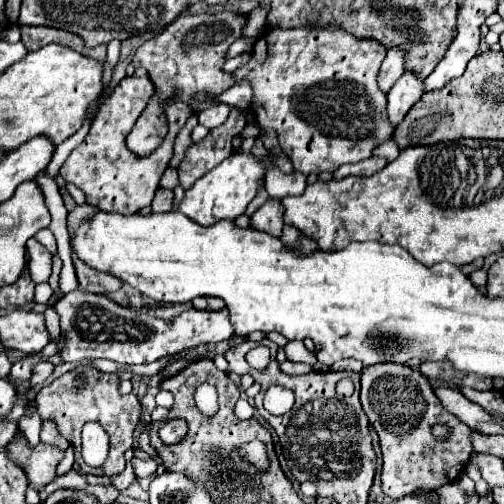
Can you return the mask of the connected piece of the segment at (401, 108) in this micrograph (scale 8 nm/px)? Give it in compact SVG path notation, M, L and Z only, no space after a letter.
M406 71L394 87L388 91L388 119L396 127L408 109L424 95L424 79L420 79L416 73Z

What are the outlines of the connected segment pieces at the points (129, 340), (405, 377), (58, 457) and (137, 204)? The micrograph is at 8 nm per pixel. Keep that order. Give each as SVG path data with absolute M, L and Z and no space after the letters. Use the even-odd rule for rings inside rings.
M76 289L72 293L66 293L56 303L56 311L60 315L60 327L66 333L66 345L62 349L64 361L100 357L100 359L112 359L128 365L152 363L164 355L182 351L186 347L212 343L212 341L226 341L234 335L228 307L220 311L196 311L194 307L190 307L188 311L178 315L172 323L166 323L146 313L128 311L126 307L116 305L104 295Z
M376 363L376 367L362 369L360 383L362 409L380 437L384 459L380 475L382 491L398 499L416 489L438 489L446 483L454 483L466 469L472 453L470 427L440 405L428 377L402 363ZM436 423L450 427L448 439L436 441L432 433Z
M22 437L8 445L8 453L14 463L18 463L30 481L30 487L40 491L44 485L54 481L56 477L56 465L62 461L64 453L52 445L38 443L38 447L32 451L28 447L28 441Z
M124 77L114 93L100 105L86 139L64 161L60 175L86 193L88 205L96 205L102 211L132 215L152 203L154 193L160 187L160 179L174 155L174 139L188 117L194 113L186 103L166 103L164 111L168 115L170 131L164 143L150 157L140 157L126 147L126 135L132 131L152 93L154 85L148 77Z

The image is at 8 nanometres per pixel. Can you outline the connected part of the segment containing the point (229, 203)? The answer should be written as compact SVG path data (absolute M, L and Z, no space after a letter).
M268 149L268 159L264 159L264 161L260 161L252 153L234 151L234 155L224 159L220 165L216 165L212 171L208 171L200 181L196 181L186 191L184 201L180 203L178 209L200 225L212 225L220 219L236 219L238 215L242 215L246 211L248 203L264 187L264 177L266 177L268 167L276 167L274 153L270 149Z

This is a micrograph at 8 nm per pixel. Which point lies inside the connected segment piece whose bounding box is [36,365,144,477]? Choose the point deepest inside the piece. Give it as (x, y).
(100, 401)

